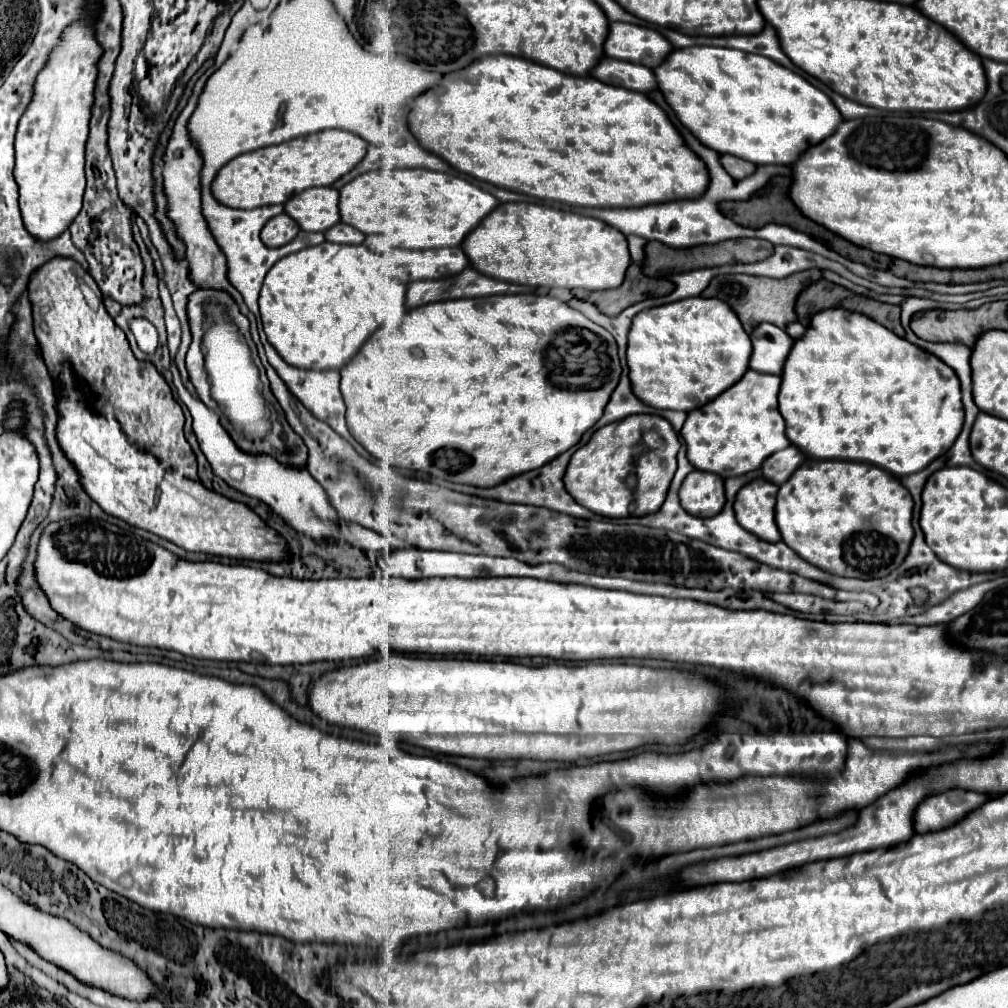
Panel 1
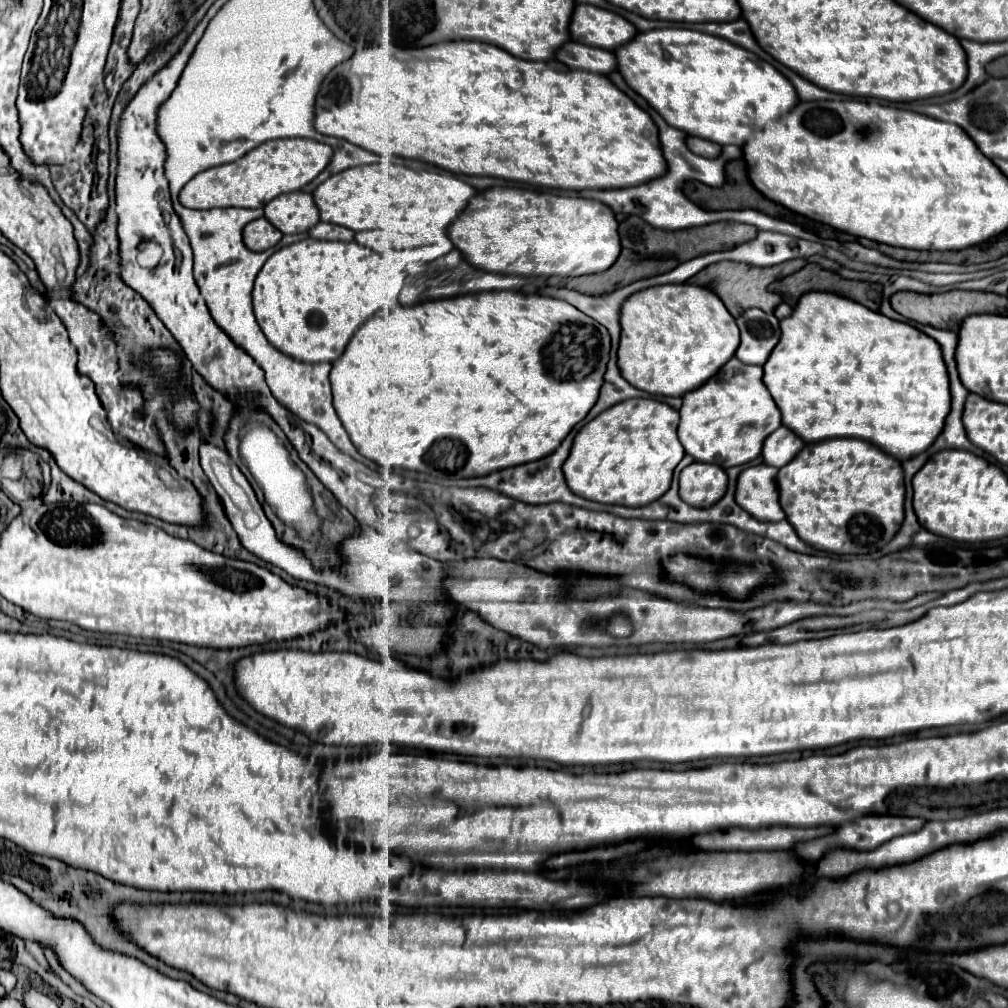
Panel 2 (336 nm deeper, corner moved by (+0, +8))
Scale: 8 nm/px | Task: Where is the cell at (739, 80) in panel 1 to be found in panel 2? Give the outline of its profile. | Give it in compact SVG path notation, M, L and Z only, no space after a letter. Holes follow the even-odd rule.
M660 28L640 32L640 36L634 36L628 44L620 46L614 56L618 72L624 76L626 84L636 94L640 94L666 120L666 124L716 144L742 146L754 130L760 130L768 122L778 120L798 102L794 86L774 66L748 52L746 48L732 44L730 40L704 32L688 28Z

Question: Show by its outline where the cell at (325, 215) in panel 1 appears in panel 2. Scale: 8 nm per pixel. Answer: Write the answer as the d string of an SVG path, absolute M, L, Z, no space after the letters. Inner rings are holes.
M300 190L280 194L272 202L268 202L264 206L264 218L282 234L308 232L312 226L316 226L316 222L320 222L312 196Z

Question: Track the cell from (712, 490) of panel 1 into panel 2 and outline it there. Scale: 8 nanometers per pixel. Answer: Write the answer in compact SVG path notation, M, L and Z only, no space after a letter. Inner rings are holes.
M692 462L680 472L680 498L696 508L710 508L716 504L728 486L724 468L716 464Z

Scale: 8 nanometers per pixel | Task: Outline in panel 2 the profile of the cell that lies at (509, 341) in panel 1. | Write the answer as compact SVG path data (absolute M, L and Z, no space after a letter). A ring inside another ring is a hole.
M514 290L480 292L480 294L468 294L468 296L458 296L458 298L446 298L446 300L426 302L426 304L418 306L416 310L412 310L412 308L402 308L400 312L380 310L380 312L376 312L370 320L366 320L366 322L358 328L358 332L356 332L356 334L352 336L352 340L348 342L344 354L332 364L330 382L332 382L332 394L334 394L334 408L336 408L338 418L340 418L342 424L344 424L344 428L346 428L352 444L356 446L356 450L358 450L364 458L380 464L382 468L388 468L388 470L392 470L392 468L408 468L408 470L416 470L416 472L426 472L426 474L430 474L430 476L450 476L450 474L460 476L460 478L464 478L464 476L466 476L466 478L486 476L486 474L496 472L496 470L502 470L502 468L510 468L510 466L526 464L526 462L532 462L532 460L540 460L540 458L552 454L552 452L562 444L562 440L568 436L568 432L570 432L580 420L584 420L586 414L590 412L590 408L596 404L596 396L598 396L600 386L602 386L602 380L604 380L604 378L602 378L602 376L604 376L604 368L606 368L606 364L608 364L608 352L610 352L610 334L608 334L608 330L606 330L604 326L596 324L592 318L584 316L578 308L572 308L572 304L568 304L568 302L564 302L564 300L546 298L546 296L538 296L538 294L528 296L528 294L520 294L520 292L514 292Z

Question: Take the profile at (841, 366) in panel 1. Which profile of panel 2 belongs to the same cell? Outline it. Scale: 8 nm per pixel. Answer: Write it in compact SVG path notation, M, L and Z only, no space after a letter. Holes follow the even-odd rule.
M806 292L798 300L798 306L794 308L794 312L780 322L780 330L782 330L780 342L776 344L776 348L772 350L772 356L764 364L764 384L766 384L768 392L772 394L776 406L780 408L782 422L788 428L792 428L792 432L796 432L800 438L804 438L804 442L818 442L824 438L862 438L862 440L876 444L886 454L896 456L898 460L908 460L908 458L924 452L936 440L936 436L942 432L944 420L950 412L950 388L948 388L948 372L946 372L946 364L942 360L940 344L936 344L936 340L932 340L930 336L922 334L920 330L916 330L914 326L910 326L906 322L886 318L850 298L842 298L832 292L830 294L828 292Z

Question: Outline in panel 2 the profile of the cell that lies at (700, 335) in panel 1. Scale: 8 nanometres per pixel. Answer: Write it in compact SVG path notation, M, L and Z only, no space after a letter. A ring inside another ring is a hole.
M692 284L652 286L632 294L628 300L624 300L624 308L620 310L620 326L618 368L622 376L632 386L662 396L684 396L686 392L704 384L734 356L740 342L738 326L722 300L712 290Z

